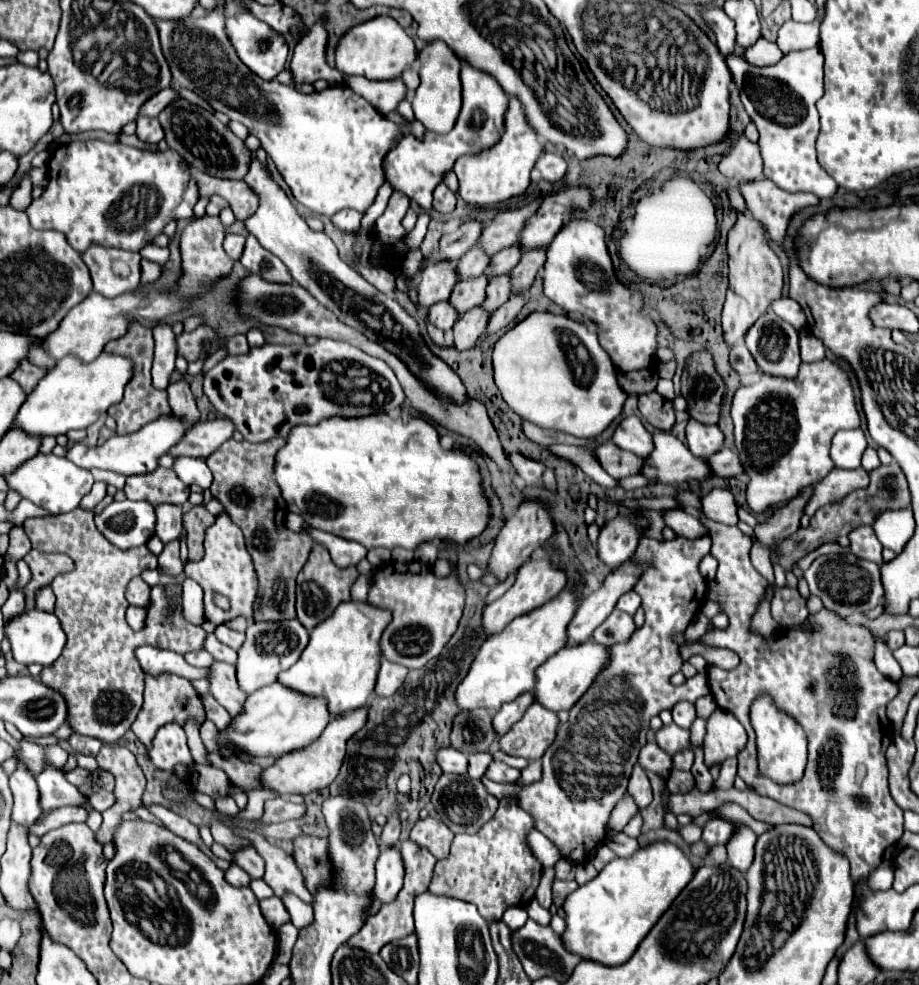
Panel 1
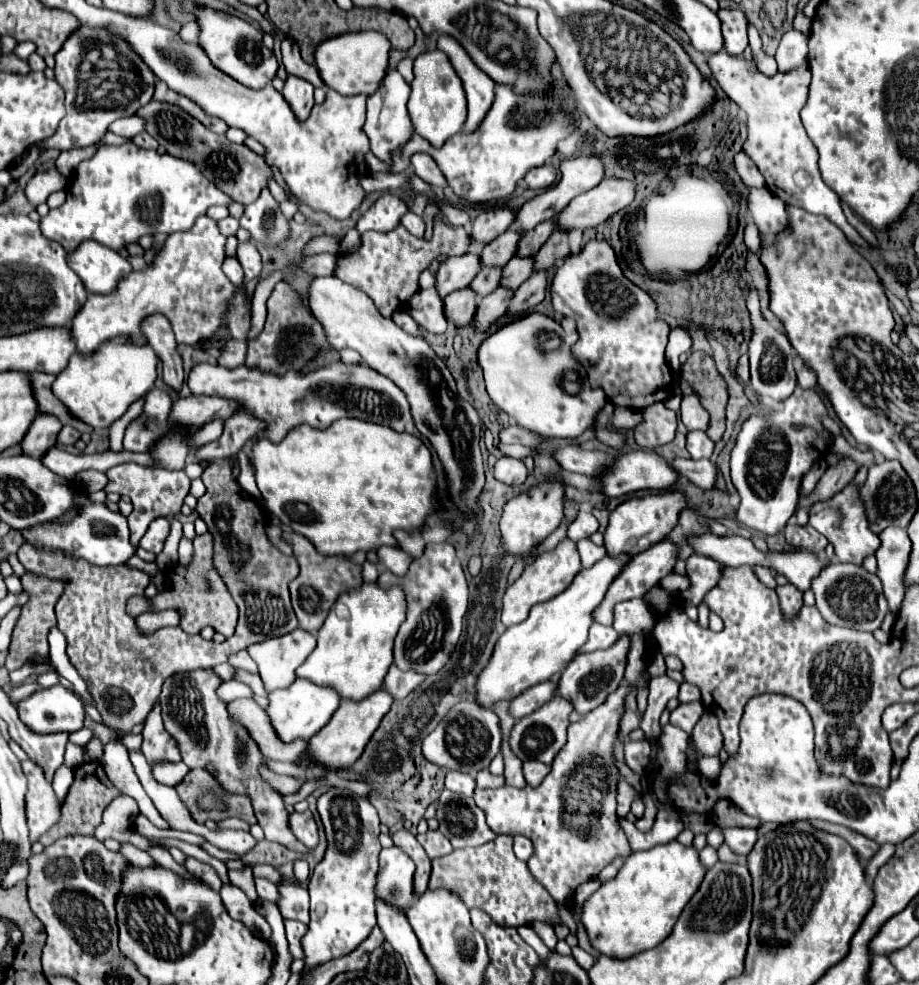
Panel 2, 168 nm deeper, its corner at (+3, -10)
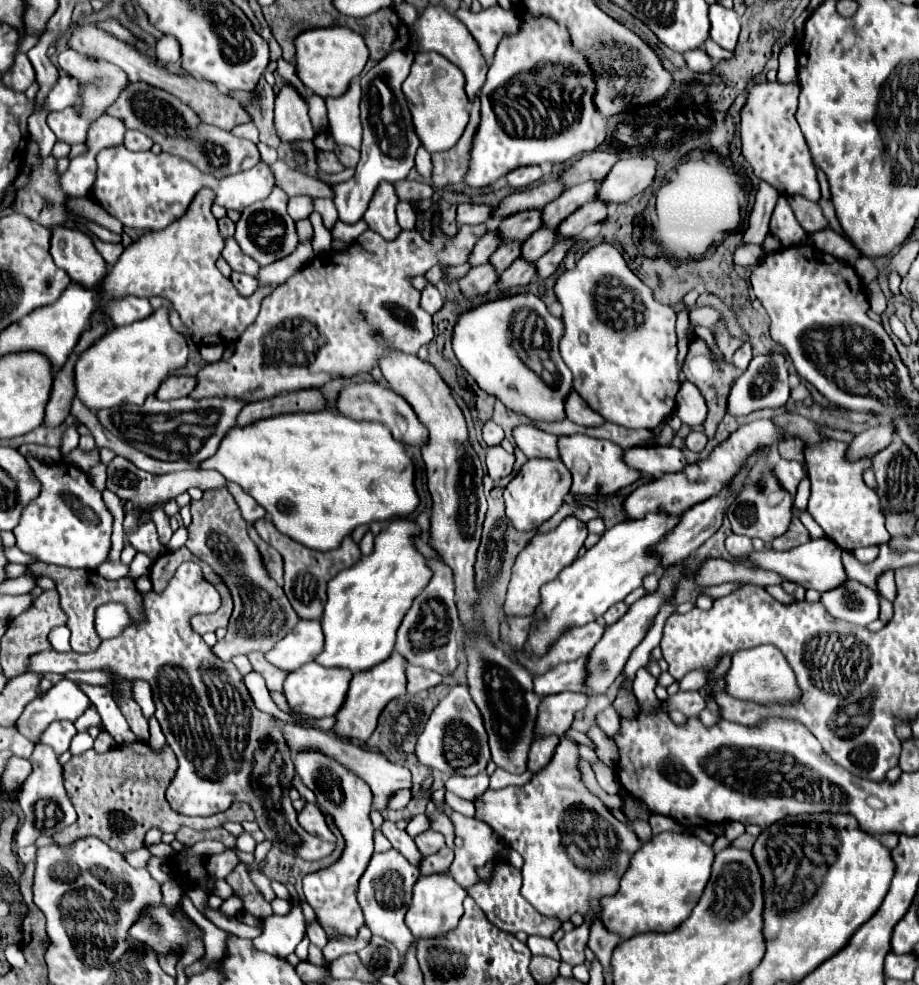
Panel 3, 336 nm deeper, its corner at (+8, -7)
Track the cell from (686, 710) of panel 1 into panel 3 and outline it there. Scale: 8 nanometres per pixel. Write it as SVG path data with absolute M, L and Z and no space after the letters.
M678 691L674 697L670 697L666 703L664 703L664 711L682 711L688 719L690 717L696 717L702 709L706 707L706 699L698 693L698 691Z

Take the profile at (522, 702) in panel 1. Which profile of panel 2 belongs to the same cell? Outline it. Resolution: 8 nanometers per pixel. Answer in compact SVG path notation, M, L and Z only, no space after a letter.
M547 680L547 682L535 684L535 686L527 688L525 692L521 692L521 696L517 696L511 702L511 712L513 712L515 720L519 720L519 718L535 712L537 708L541 708L553 696L557 696L557 680Z

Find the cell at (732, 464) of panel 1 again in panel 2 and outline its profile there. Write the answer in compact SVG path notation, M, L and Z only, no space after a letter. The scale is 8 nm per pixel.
M673 458L671 460L673 470L679 476L689 478L695 486L699 486L701 490L711 490L717 478L717 470L715 464L711 464L709 460L691 460L691 458Z

